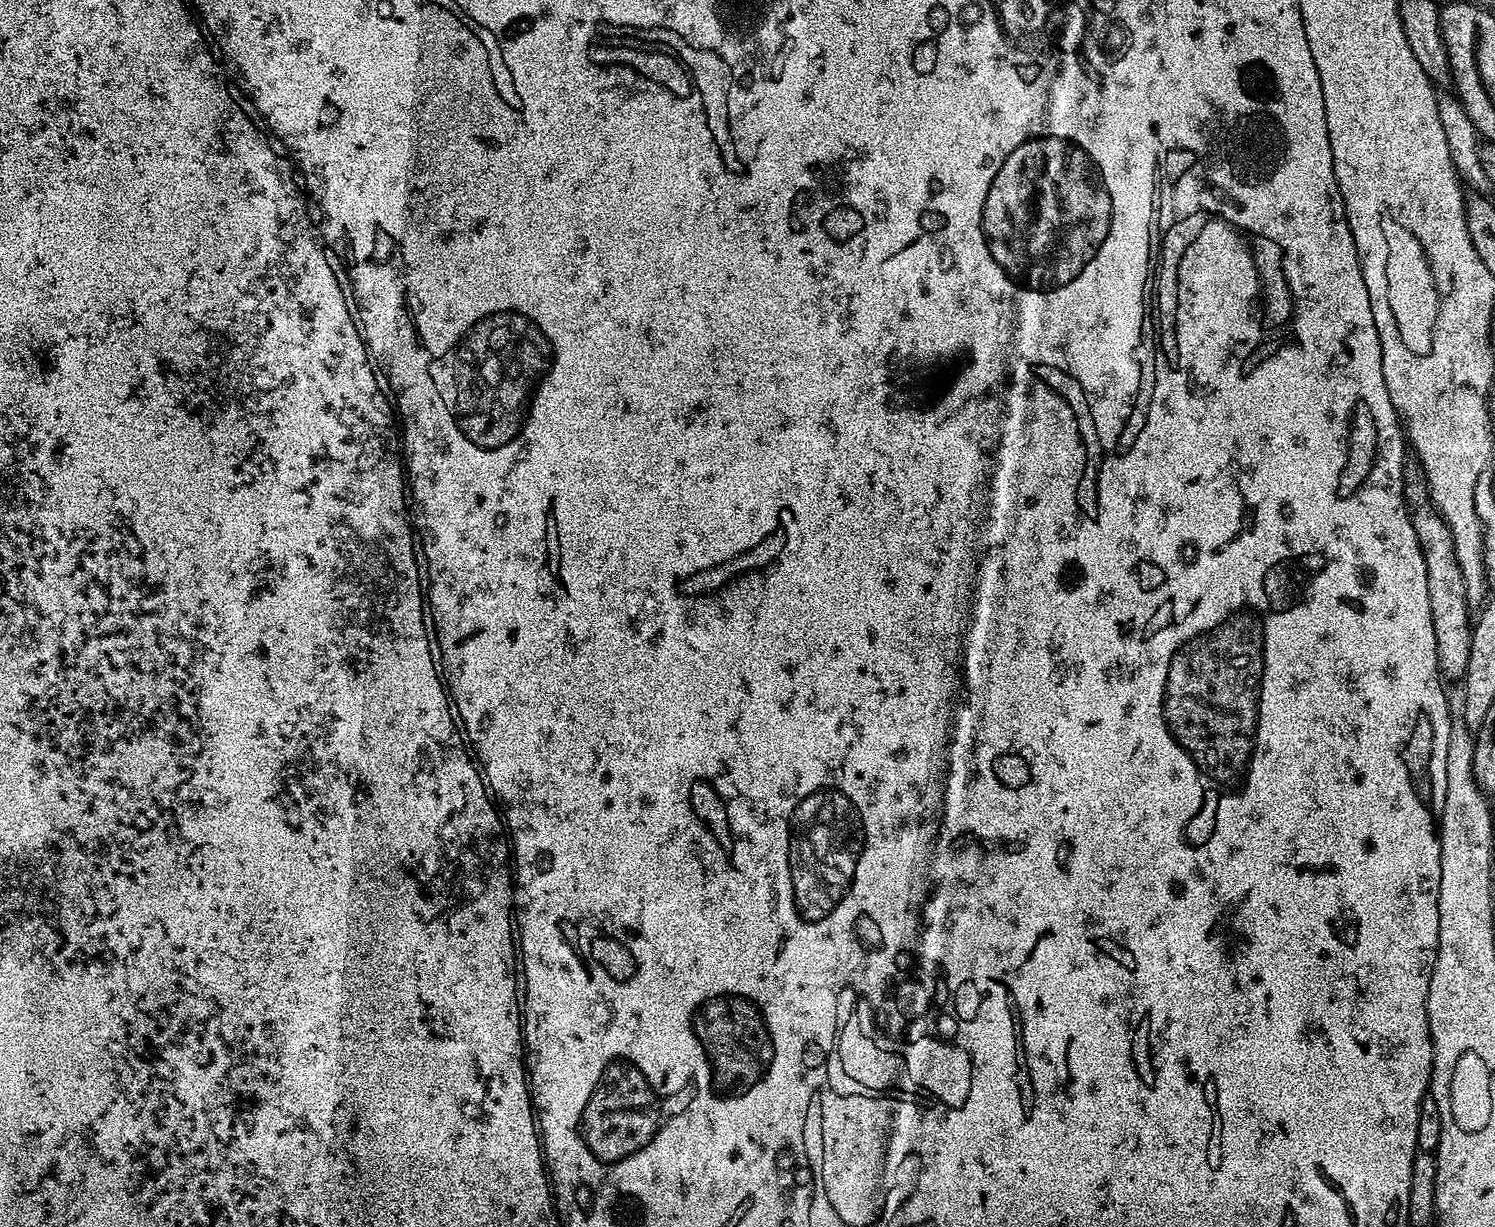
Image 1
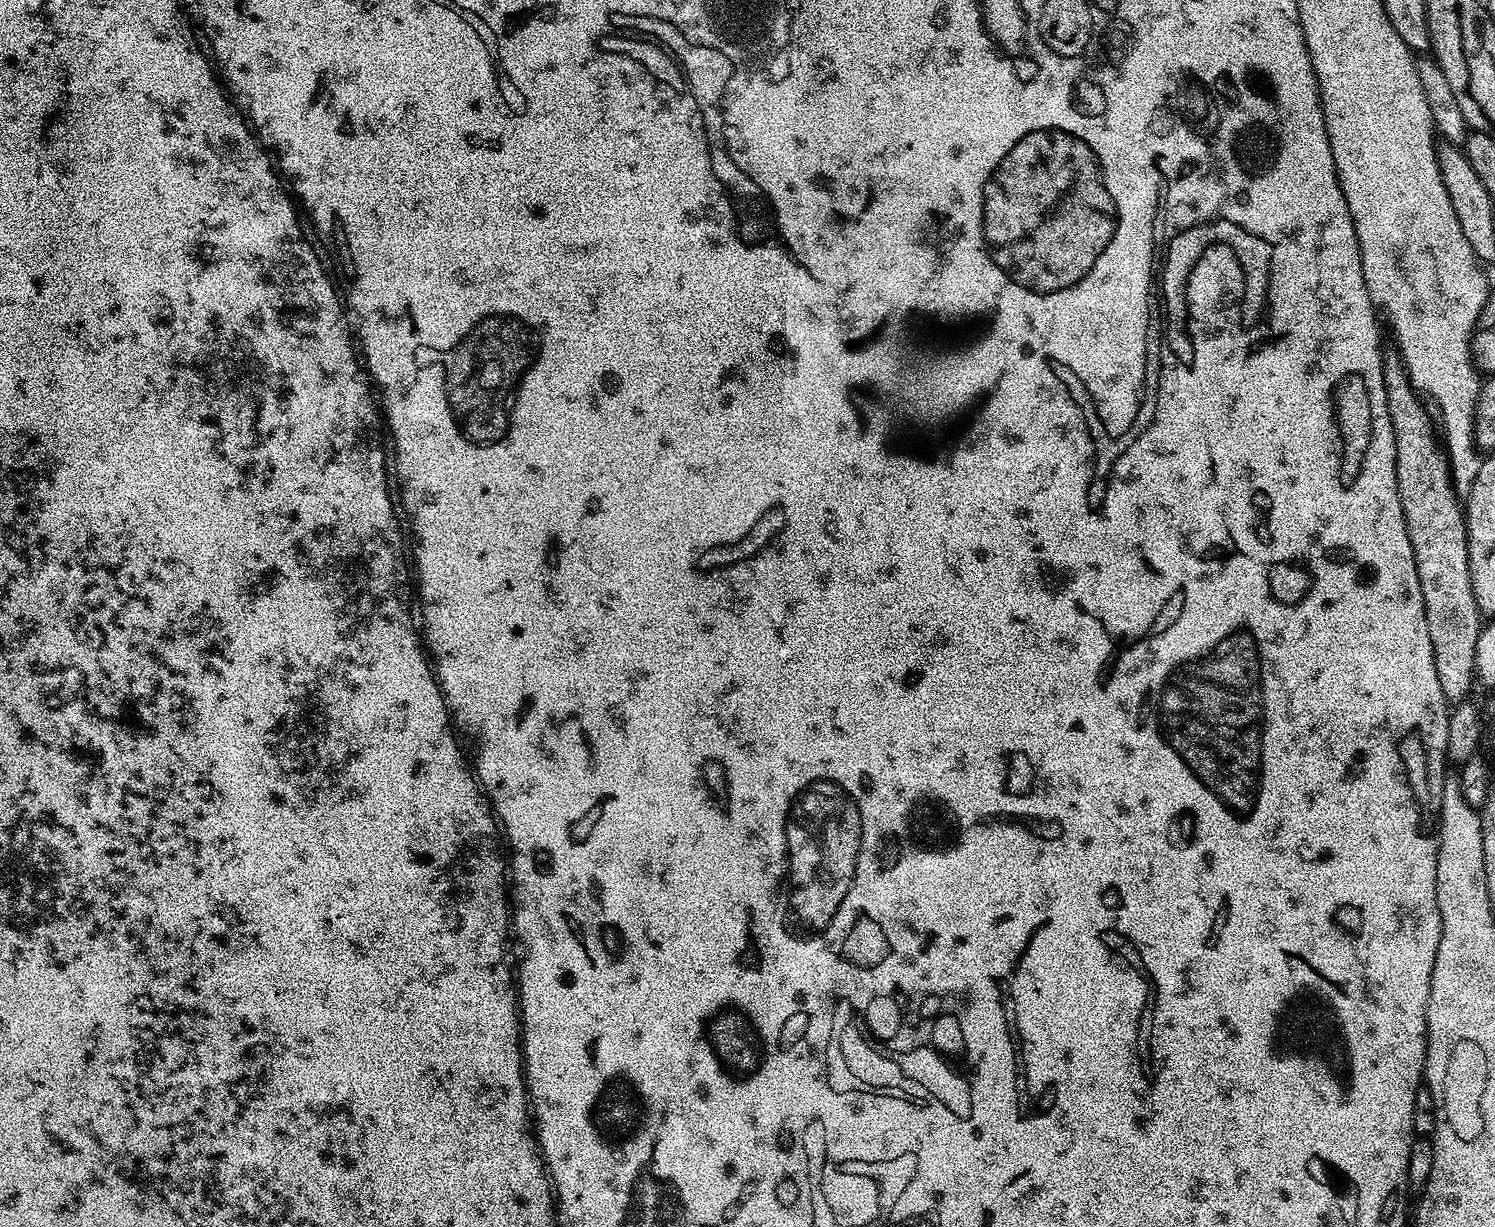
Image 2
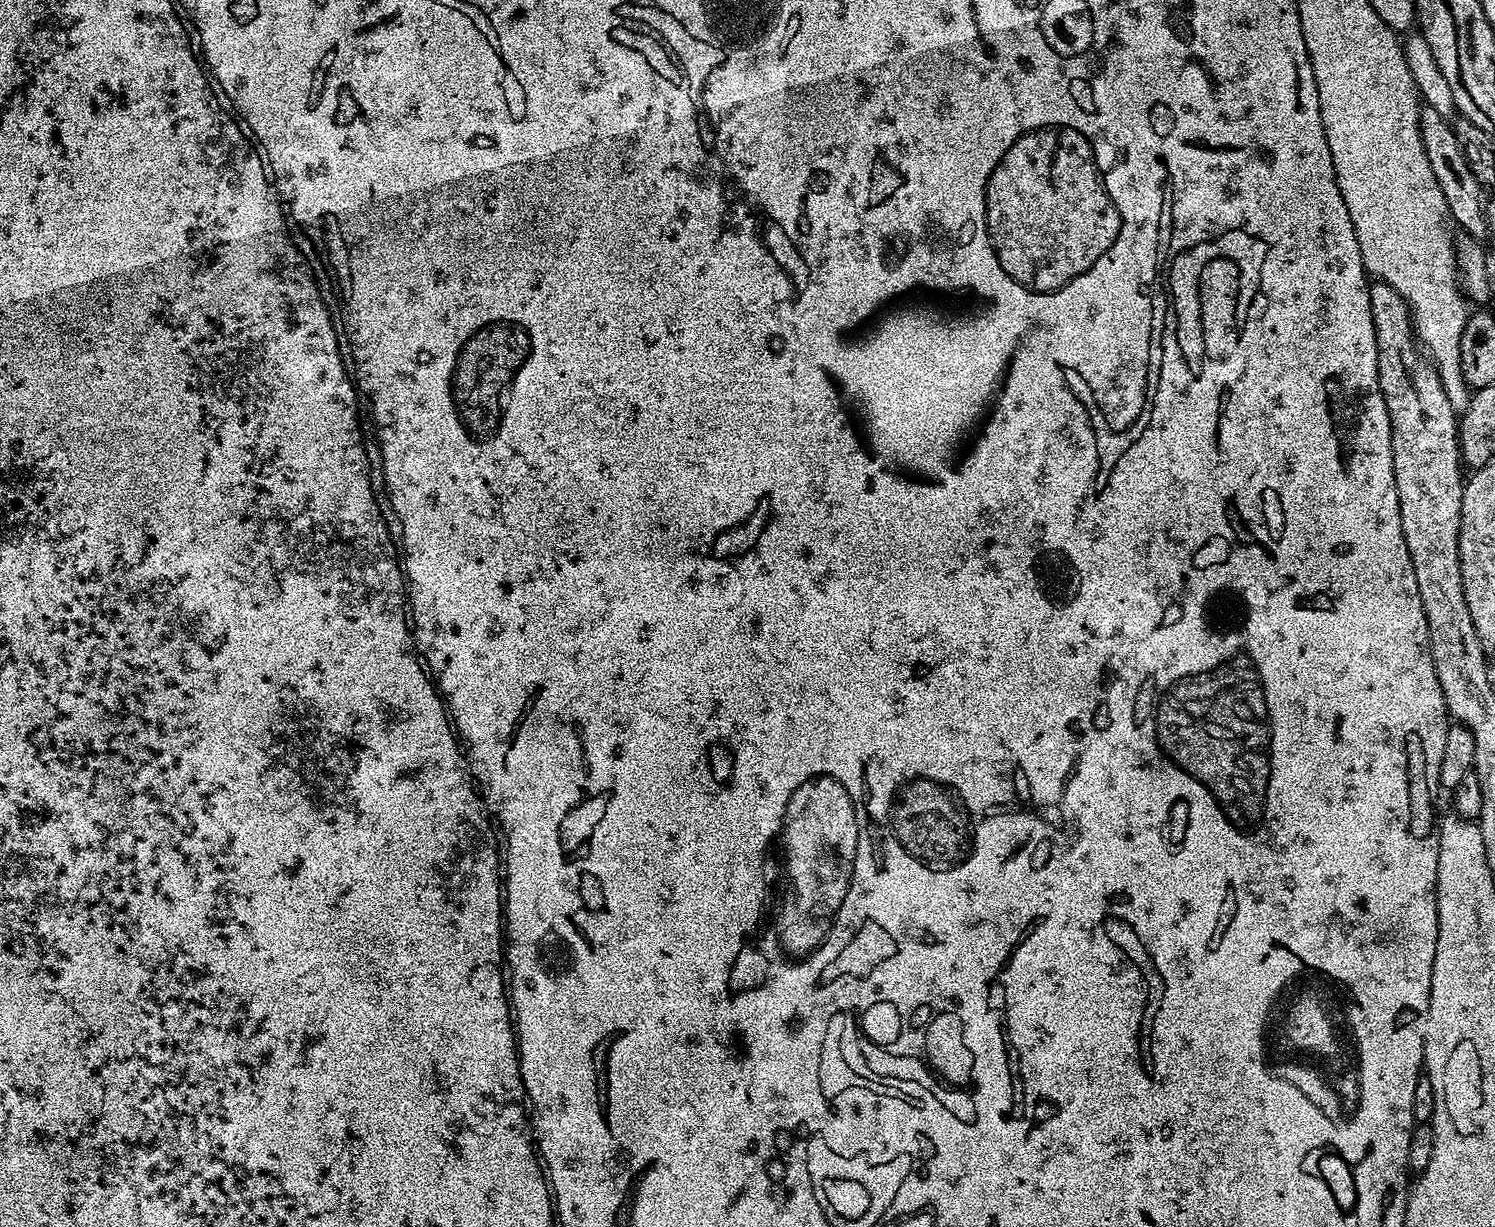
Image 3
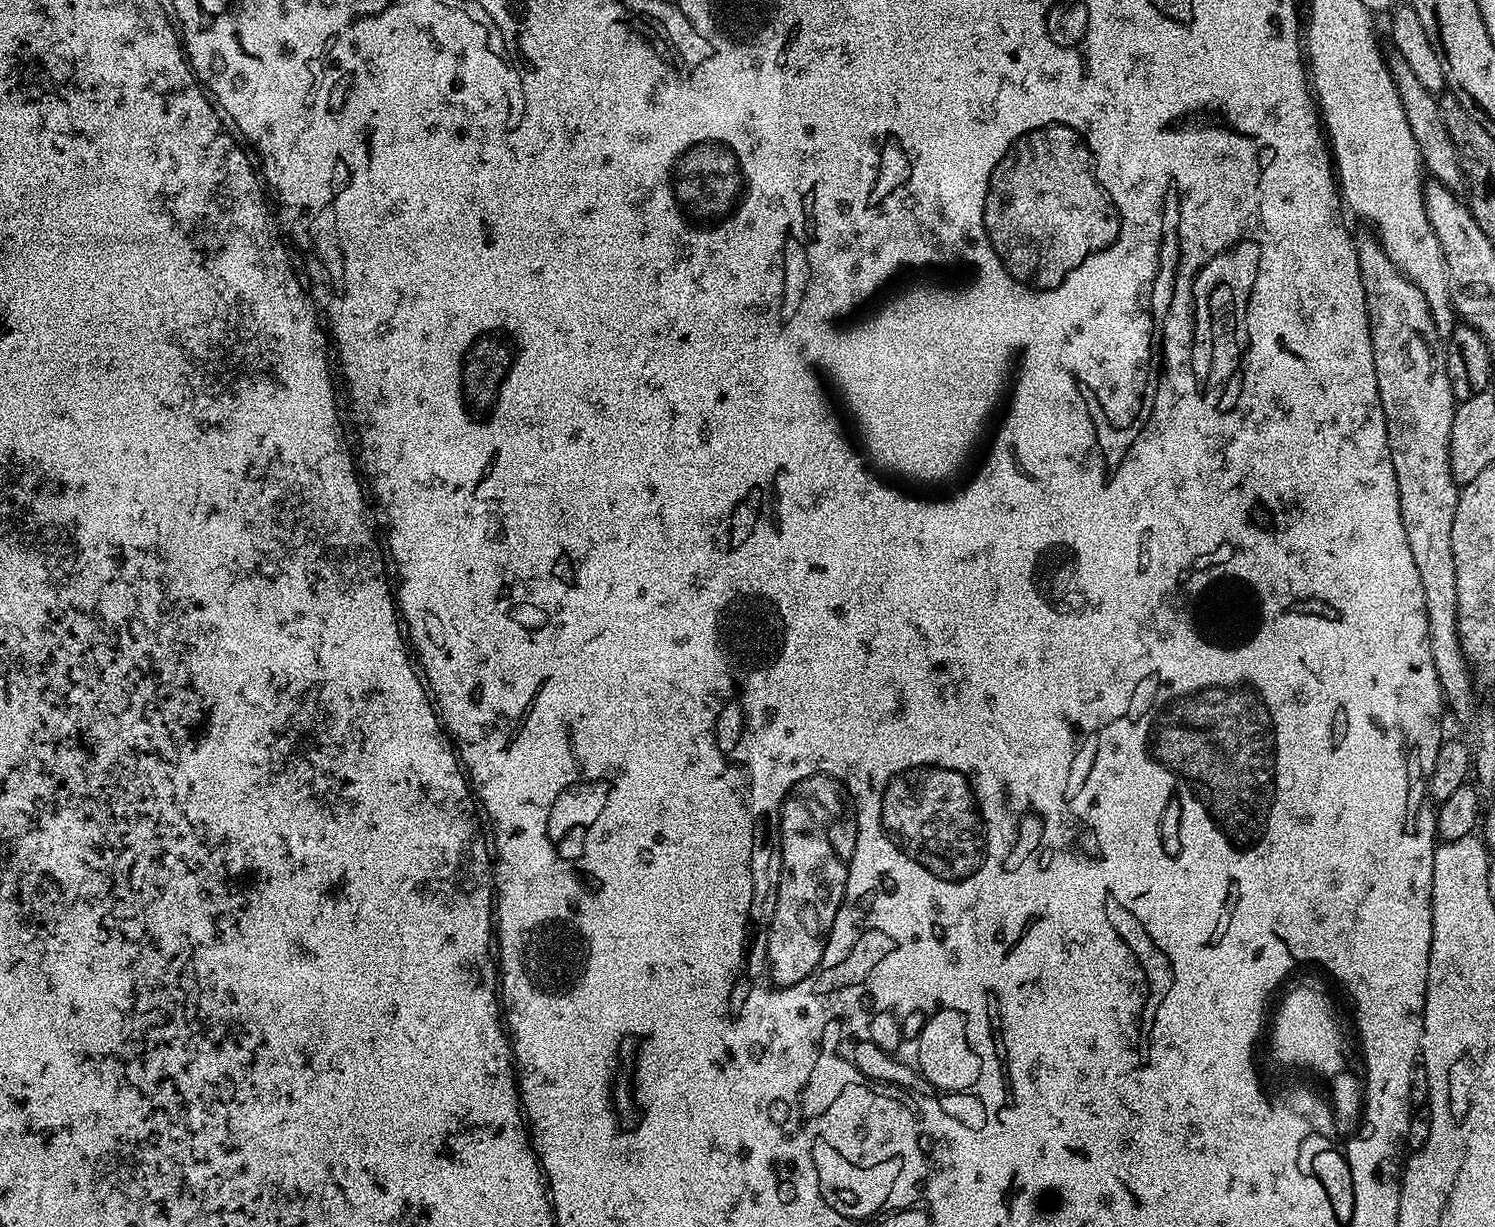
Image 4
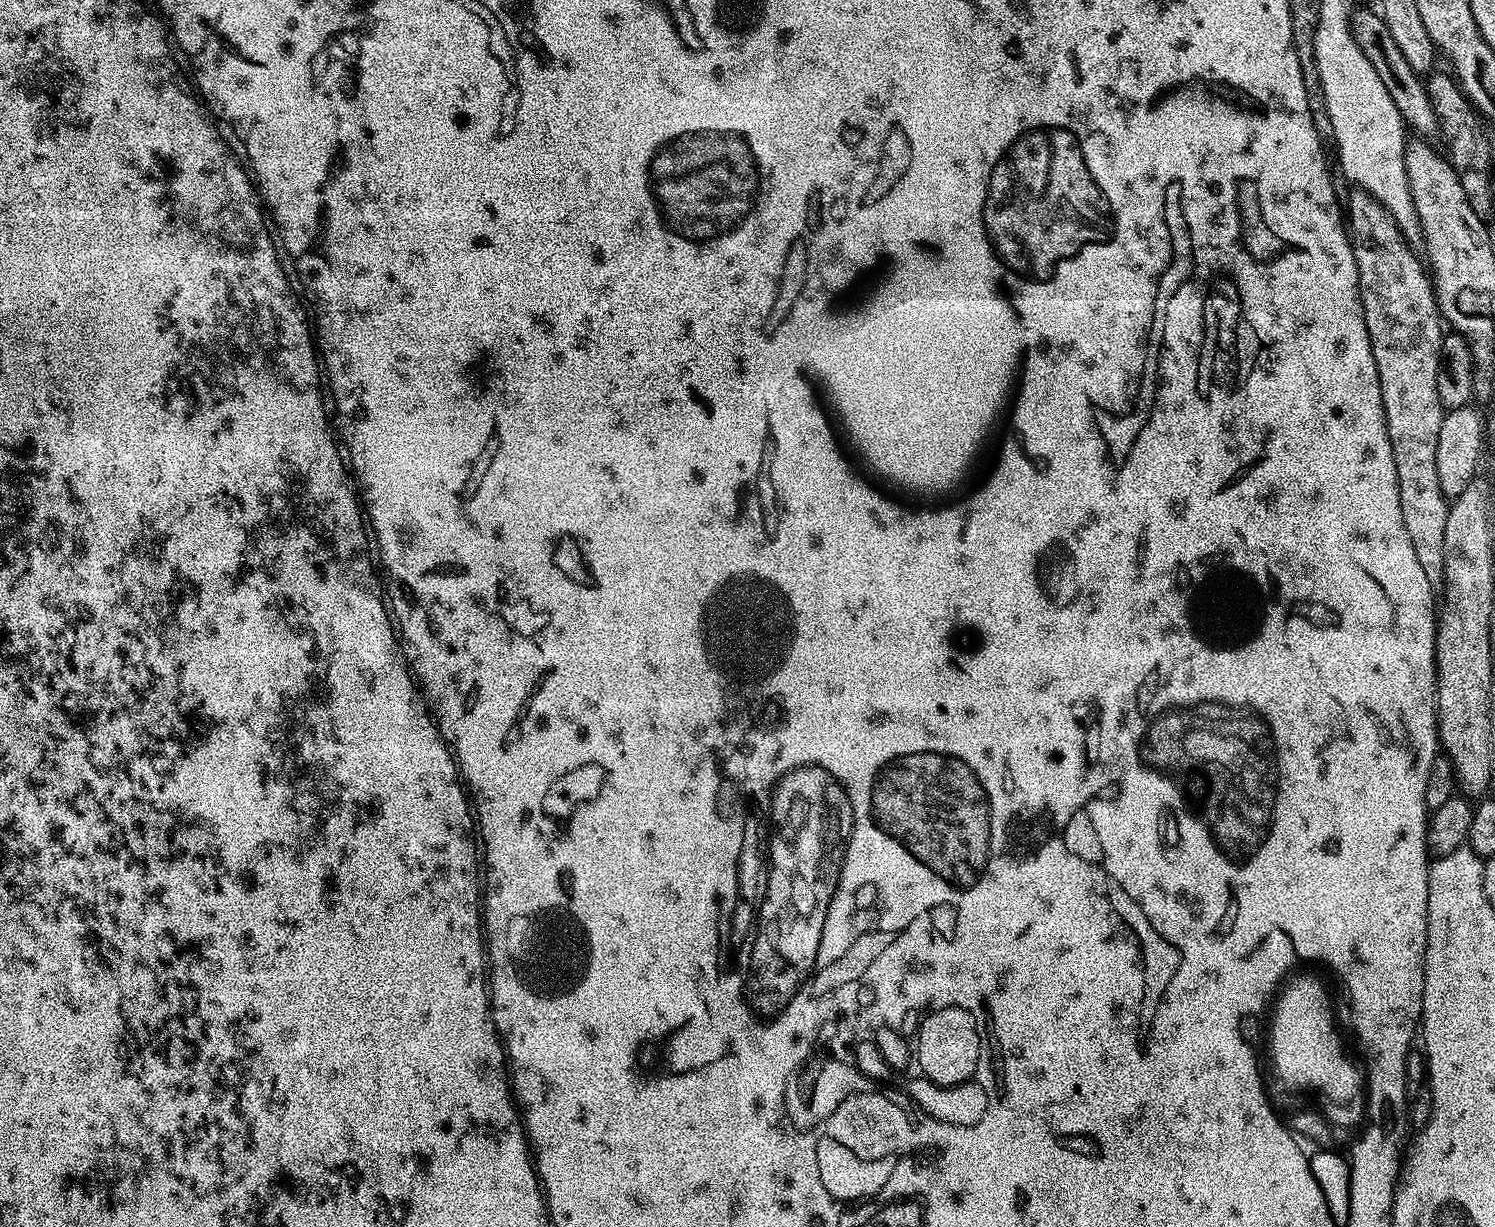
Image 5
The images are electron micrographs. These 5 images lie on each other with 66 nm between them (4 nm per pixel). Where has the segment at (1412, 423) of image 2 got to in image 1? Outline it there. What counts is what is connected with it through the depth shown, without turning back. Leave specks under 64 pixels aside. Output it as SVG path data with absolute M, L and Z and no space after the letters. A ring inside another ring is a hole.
M1419 471L1407 473L1404 482L1404 499L1412 509L1412 525L1414 534L1418 534L1418 542L1422 546L1422 554L1426 558L1426 586L1430 590L1430 614L1434 622L1434 638L1436 653L1440 663L1440 671L1445 677L1463 677L1470 662L1470 642L1472 641L1473 613L1470 611L1466 582L1462 578L1462 570L1454 554L1454 538L1450 534L1450 526L1432 507L1428 498L1428 485Z

